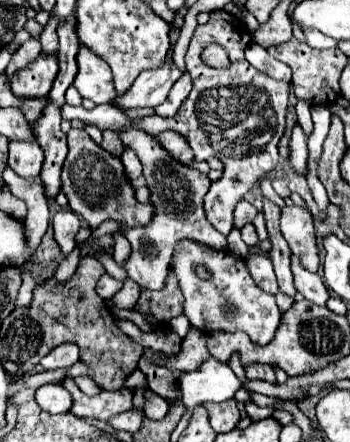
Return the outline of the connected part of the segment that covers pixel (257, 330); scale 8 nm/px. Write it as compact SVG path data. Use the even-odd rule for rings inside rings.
M181 240L175 246L171 266L177 272L179 286L185 296L185 316L195 328L203 332L243 330L251 338L251 342L259 346L271 342L281 320L281 310L275 302L275 296L263 292L253 282L243 258L239 258L229 250L205 250L199 242ZM197 264L203 264L207 268L209 272L207 280L201 280L197 276L195 272Z

